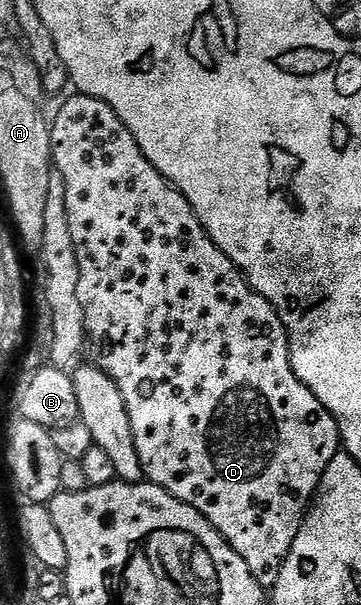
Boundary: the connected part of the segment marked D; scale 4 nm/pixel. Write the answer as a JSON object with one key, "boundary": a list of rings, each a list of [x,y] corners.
{"boundary":[[[74,94],[74,97],[52,116],[50,130],[50,155],[53,167],[63,174],[64,207],[68,218],[68,230],[72,230],[72,242],[76,246],[76,258],[80,266],[78,301],[83,310],[83,322],[89,343],[98,351],[100,367],[116,382],[132,422],[132,434],[136,442],[136,454],[140,454],[142,471],[151,484],[159,484],[186,504],[192,505],[201,516],[233,546],[236,554],[248,562],[248,570],[260,587],[273,589],[276,578],[284,566],[292,542],[300,530],[302,520],[322,481],[328,462],[340,450],[338,424],[333,414],[318,401],[316,394],[296,378],[290,361],[290,336],[278,316],[278,311],[254,288],[242,271],[233,264],[212,242],[212,238],[198,221],[192,206],[182,193],[159,174],[140,150],[136,138],[124,126],[124,122],[104,101],[94,96]]]}

